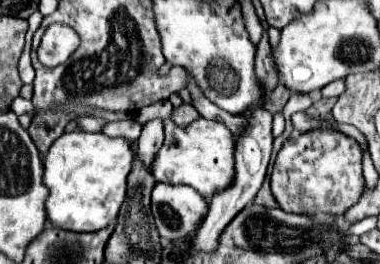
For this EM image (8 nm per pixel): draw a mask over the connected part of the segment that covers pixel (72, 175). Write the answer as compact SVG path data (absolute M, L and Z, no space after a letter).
M101 132L61 134L43 162L43 184L49 188L45 208L51 224L71 232L97 232L109 226L123 204L131 162L133 150L123 138L109 138Z

